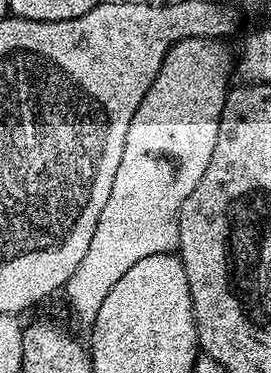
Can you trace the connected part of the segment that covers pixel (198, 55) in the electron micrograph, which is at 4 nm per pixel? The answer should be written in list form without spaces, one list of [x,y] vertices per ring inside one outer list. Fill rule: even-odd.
[[[199,36],[183,38],[182,41],[173,44],[162,60],[162,68],[158,68],[158,76],[154,76],[154,84],[150,84],[146,96],[142,96],[142,104],[138,104],[138,112],[134,112],[134,120],[130,120],[130,132],[126,132],[126,148],[122,148],[122,160],[118,163],[118,172],[114,176],[114,185],[110,188],[106,208],[102,208],[102,216],[98,216],[98,228],[94,228],[90,248],[86,248],[86,256],[82,256],[82,264],[78,264],[78,268],[74,268],[74,276],[70,276],[70,280],[62,287],[63,293],[68,293],[68,302],[72,305],[77,320],[84,325],[84,328],[91,328],[98,316],[98,308],[102,308],[102,300],[106,300],[110,288],[114,288],[114,284],[118,284],[118,280],[122,280],[122,276],[126,276],[126,272],[130,272],[130,268],[134,268],[134,264],[138,264],[138,260],[146,260],[146,256],[155,254],[171,254],[179,247],[180,209],[186,196],[190,196],[190,192],[194,192],[198,180],[202,180],[202,172],[206,172],[206,164],[210,162],[210,152],[214,152],[214,140],[218,140],[218,124],[222,116],[224,101],[228,98],[230,89],[228,77],[233,77],[234,74],[234,58],[233,55],[228,55],[224,44],[220,40]]]

